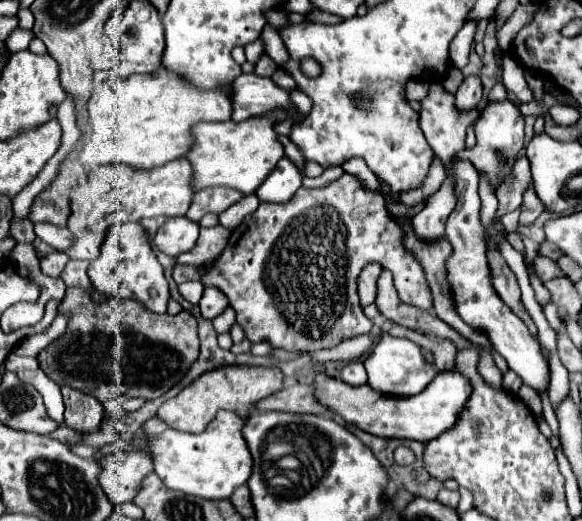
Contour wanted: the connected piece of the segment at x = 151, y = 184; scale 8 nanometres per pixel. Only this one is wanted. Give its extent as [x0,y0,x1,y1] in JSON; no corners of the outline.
[64,159,192,261]

